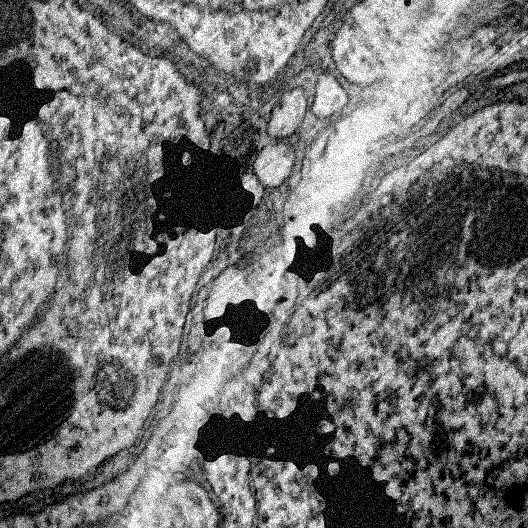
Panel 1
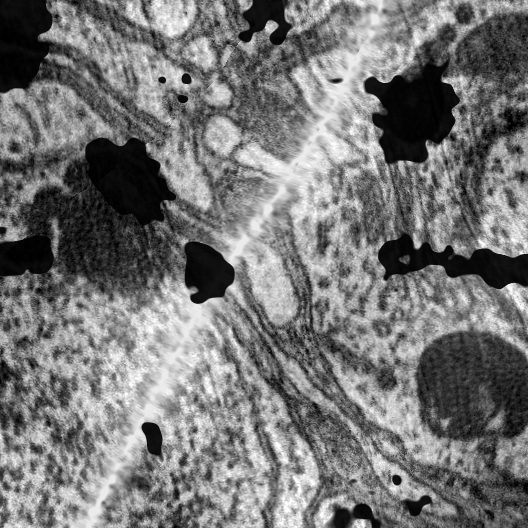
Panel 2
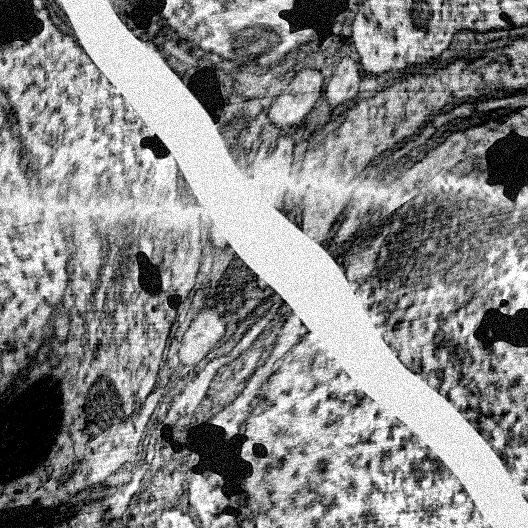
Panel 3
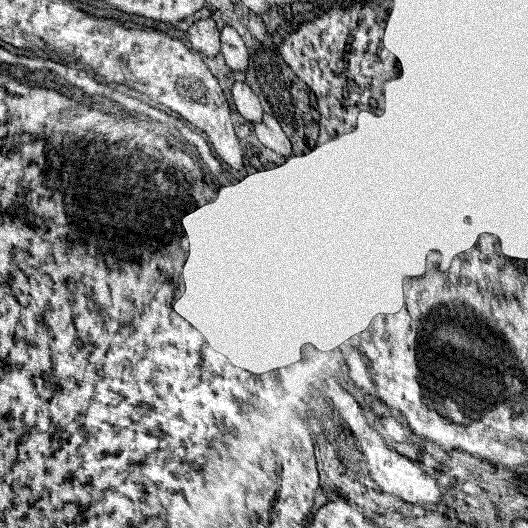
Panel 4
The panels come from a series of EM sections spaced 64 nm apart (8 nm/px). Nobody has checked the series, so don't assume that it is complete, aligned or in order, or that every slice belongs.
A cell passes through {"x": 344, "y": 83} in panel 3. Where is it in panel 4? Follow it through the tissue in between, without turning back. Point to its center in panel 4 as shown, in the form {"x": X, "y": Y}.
{"x": 204, "y": 37}

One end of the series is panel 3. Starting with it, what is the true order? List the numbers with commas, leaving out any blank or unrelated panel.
3, 1, 2, 4

